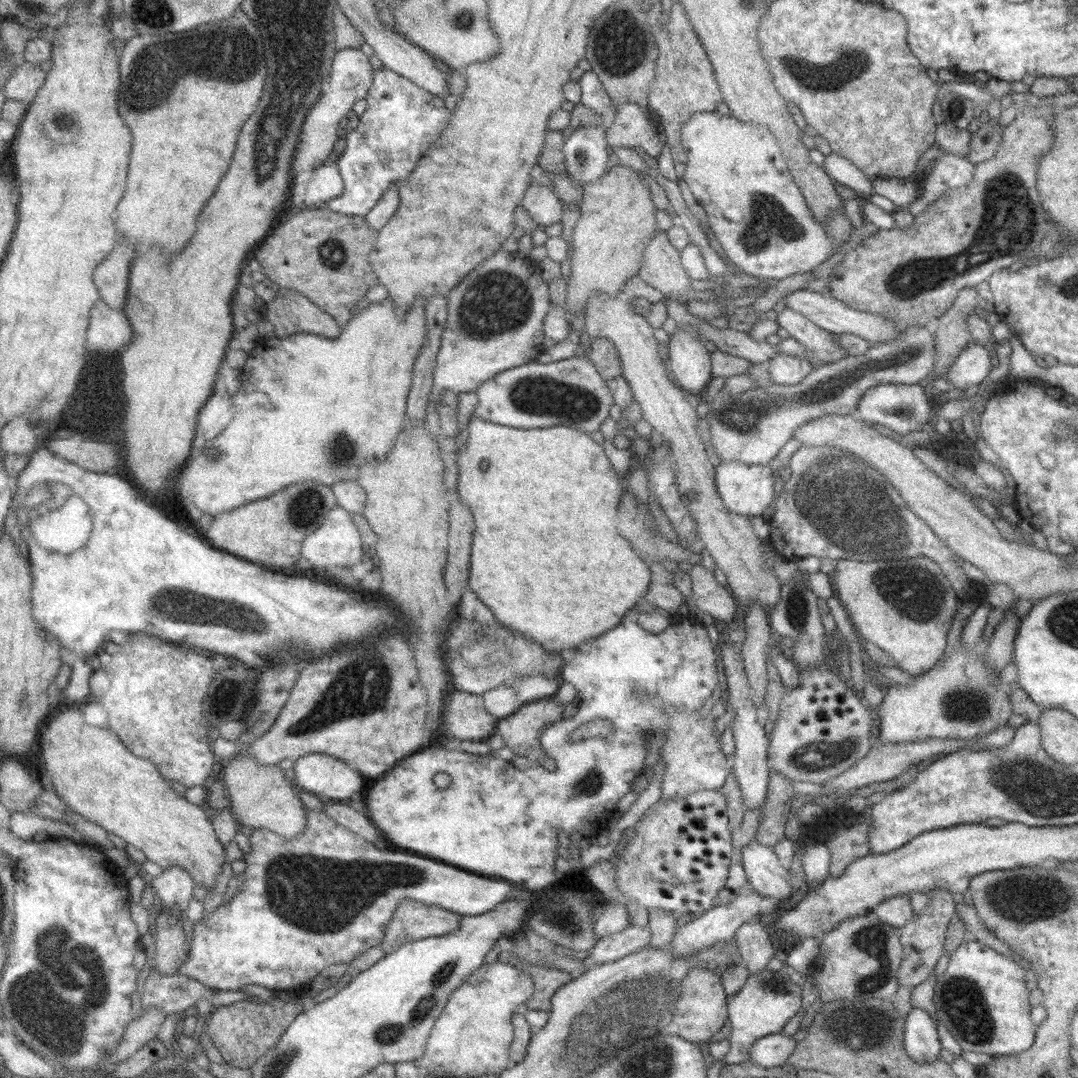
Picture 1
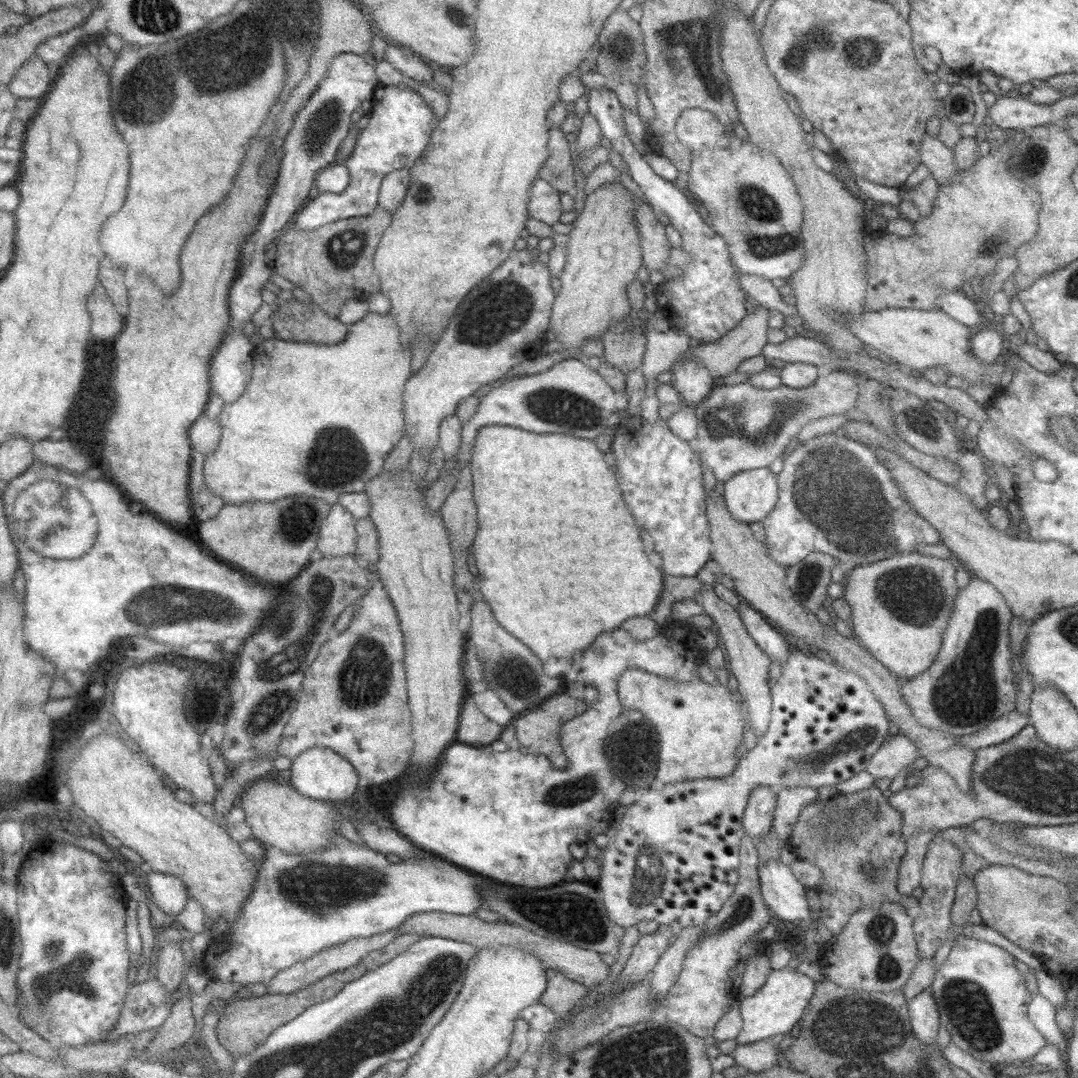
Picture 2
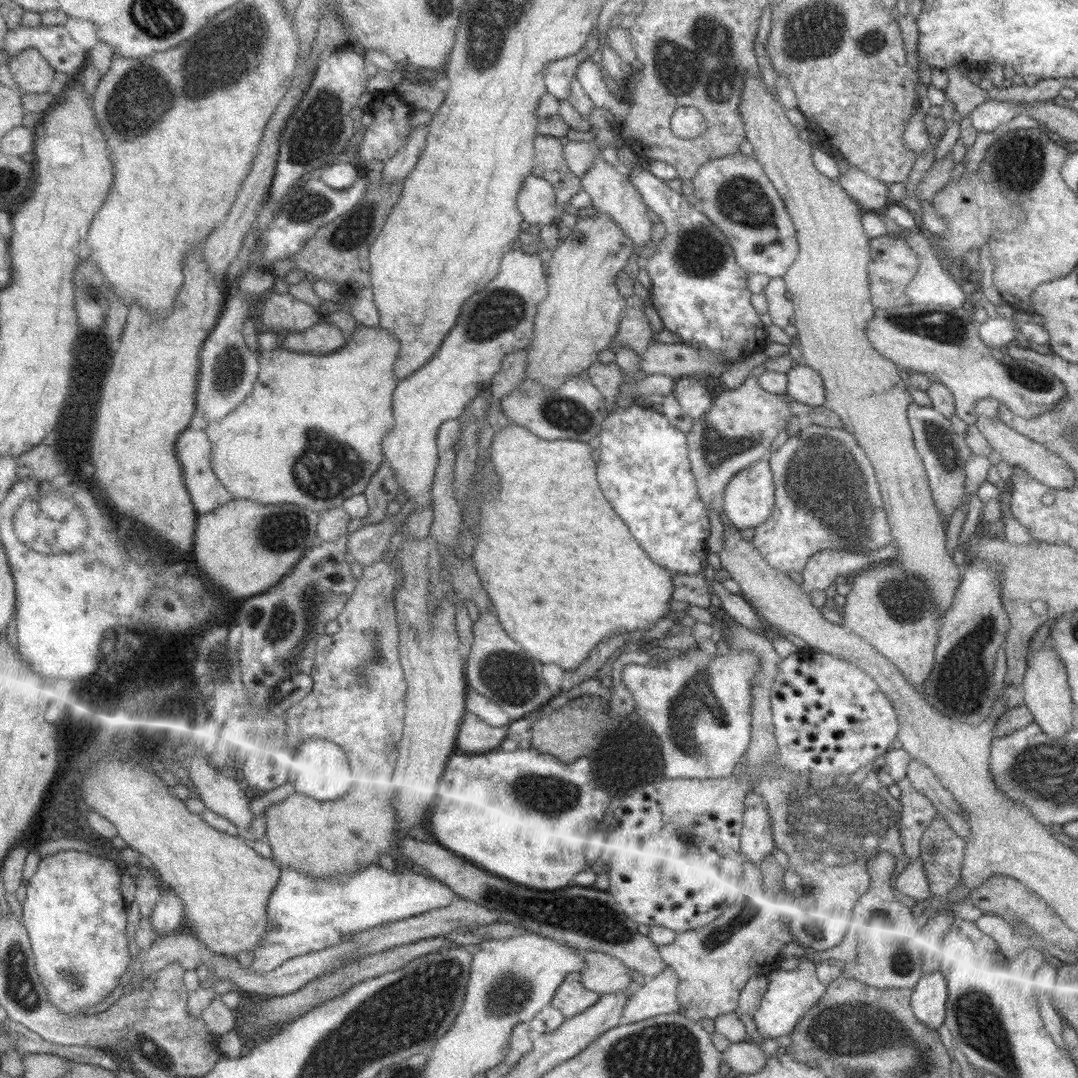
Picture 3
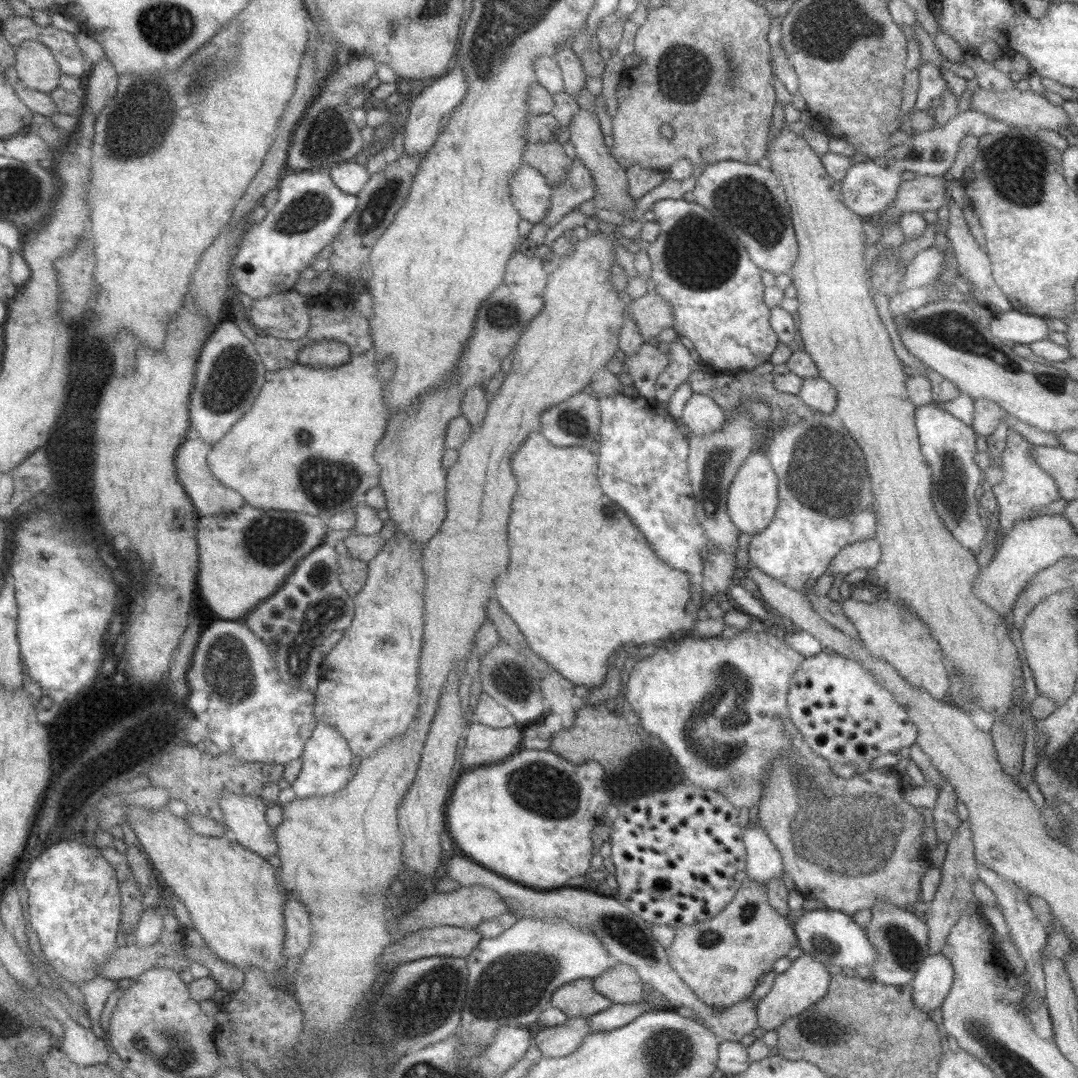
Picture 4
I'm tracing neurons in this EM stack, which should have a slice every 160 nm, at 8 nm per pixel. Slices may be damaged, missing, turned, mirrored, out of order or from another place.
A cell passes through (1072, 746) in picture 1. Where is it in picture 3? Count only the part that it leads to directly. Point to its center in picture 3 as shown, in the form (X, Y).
(1046, 694)

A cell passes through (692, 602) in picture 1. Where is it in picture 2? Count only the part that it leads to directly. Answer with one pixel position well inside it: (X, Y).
(750, 665)

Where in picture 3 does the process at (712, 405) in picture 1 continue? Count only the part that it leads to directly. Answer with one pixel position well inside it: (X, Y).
(737, 431)

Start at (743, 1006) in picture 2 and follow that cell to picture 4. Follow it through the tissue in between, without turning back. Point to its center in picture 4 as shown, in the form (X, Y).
(806, 981)

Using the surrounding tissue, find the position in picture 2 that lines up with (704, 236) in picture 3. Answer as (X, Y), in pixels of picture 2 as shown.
(708, 237)

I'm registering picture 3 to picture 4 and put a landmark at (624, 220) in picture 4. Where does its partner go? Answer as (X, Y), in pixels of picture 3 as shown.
(620, 219)

